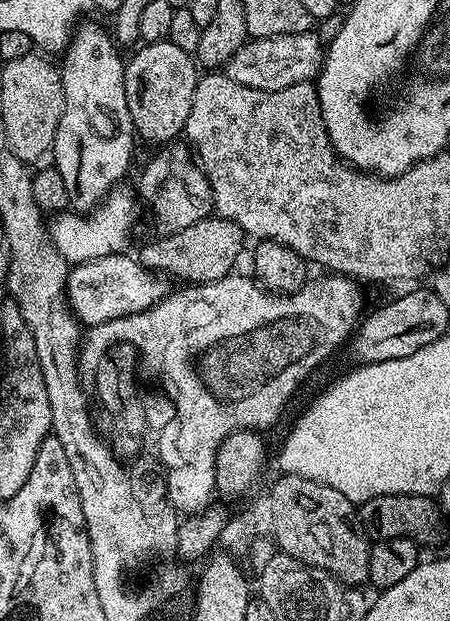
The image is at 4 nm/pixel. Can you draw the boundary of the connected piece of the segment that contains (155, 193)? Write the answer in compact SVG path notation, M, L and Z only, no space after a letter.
M175 142L167 149L161 148L156 152L158 153L146 164L139 178L137 194L151 212L155 232L166 236L212 215L213 195L205 172L186 143Z

